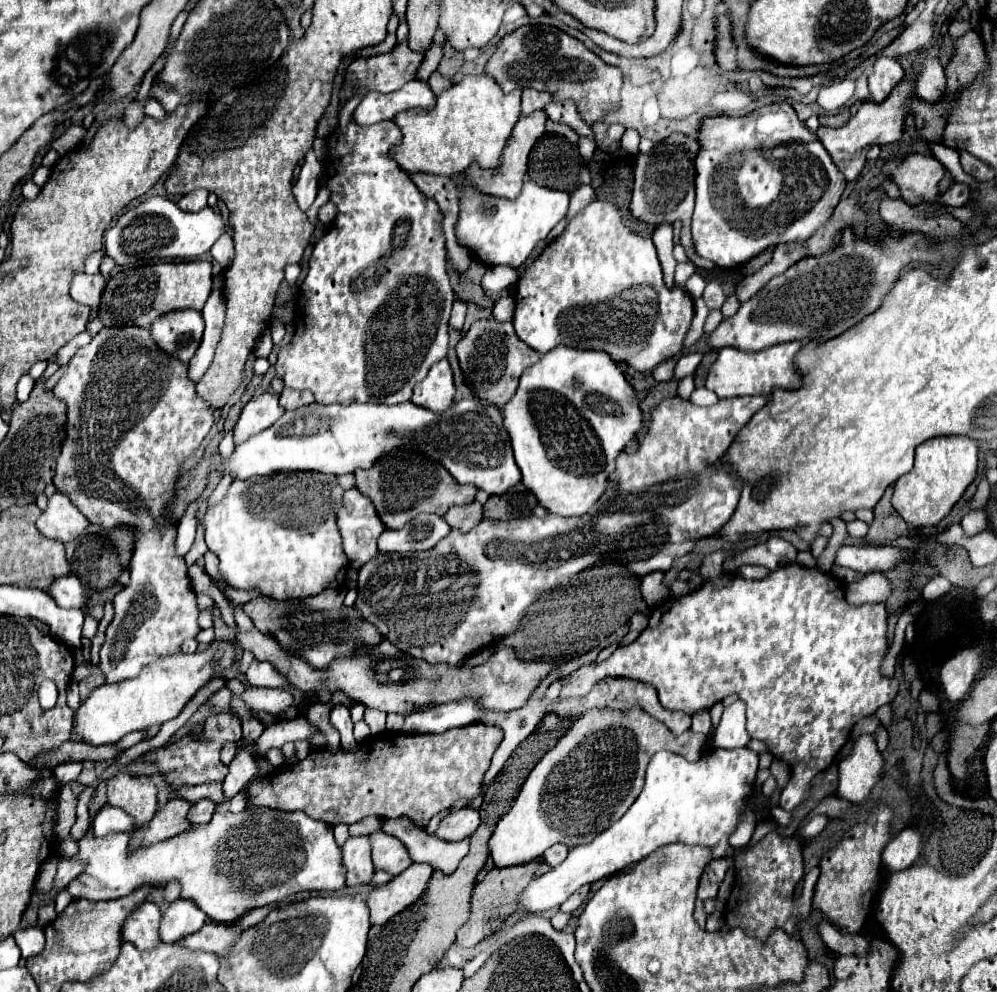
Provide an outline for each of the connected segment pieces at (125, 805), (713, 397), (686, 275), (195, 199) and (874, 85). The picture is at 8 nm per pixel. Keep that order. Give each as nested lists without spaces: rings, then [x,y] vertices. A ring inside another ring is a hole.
[[[119,772],[107,782],[107,800],[133,816],[137,828],[145,826],[157,812],[157,786],[151,776]]]
[[[695,388],[689,400],[693,404],[699,404],[699,406],[709,406],[709,404],[717,402],[717,394],[711,392],[711,390],[707,390],[707,388]]]
[[[687,262],[687,264],[677,264],[677,270],[675,270],[675,284],[677,284],[679,288],[685,288],[687,280],[693,276],[693,272],[695,272],[693,262]]]
[[[197,188],[197,190],[181,196],[181,200],[177,204],[179,204],[179,208],[185,208],[187,212],[197,212],[207,206],[207,198],[209,198],[209,190]]]
[[[877,58],[873,72],[869,76],[869,92],[873,102],[883,102],[891,90],[903,80],[903,68],[893,58]]]

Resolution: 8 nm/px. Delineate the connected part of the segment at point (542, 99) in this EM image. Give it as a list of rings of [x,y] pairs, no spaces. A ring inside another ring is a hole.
[[[525,88],[523,90],[523,114],[539,110],[551,100],[553,100],[553,94],[549,94],[549,92],[537,92],[533,88]]]

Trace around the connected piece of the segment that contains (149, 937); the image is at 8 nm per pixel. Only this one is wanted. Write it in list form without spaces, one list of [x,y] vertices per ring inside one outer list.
[[[143,902],[137,910],[133,910],[121,928],[121,938],[131,942],[137,950],[149,950],[157,946],[157,932],[159,932],[161,912],[157,904]]]

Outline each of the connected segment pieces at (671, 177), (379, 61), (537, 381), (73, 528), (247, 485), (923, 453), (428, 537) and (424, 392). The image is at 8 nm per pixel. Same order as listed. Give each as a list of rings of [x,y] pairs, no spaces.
[[[675,134],[677,142],[663,142],[655,146],[649,154],[637,154],[635,156],[635,186],[633,186],[633,198],[631,198],[631,214],[639,220],[645,220],[649,224],[673,224],[675,220],[683,220],[685,230],[691,230],[691,210],[695,206],[695,158],[701,150],[701,144],[687,136],[687,134]]]
[[[403,42],[387,54],[353,60],[347,68],[347,76],[355,80],[355,94],[361,86],[367,90],[391,92],[415,78],[421,60],[423,56],[411,52],[407,42]]]
[[[565,346],[549,350],[537,364],[523,372],[515,396],[501,408],[501,414],[525,488],[537,496],[543,508],[559,516],[583,516],[605,488],[613,486],[607,478],[615,468],[615,458],[641,428],[641,410],[635,390],[617,364],[603,352],[585,352]]]
[[[55,492],[53,496],[49,496],[47,508],[37,520],[37,528],[45,536],[61,542],[75,540],[79,534],[83,534],[87,526],[89,526],[89,520],[61,492]]]
[[[277,472],[273,476],[233,480],[225,498],[215,506],[207,506],[199,518],[199,524],[205,528],[205,542],[219,558],[223,582],[233,590],[259,590],[275,600],[305,598],[327,588],[341,588],[349,562],[335,524],[341,492],[343,488],[333,482],[333,476],[321,476],[319,472]]]
[[[941,436],[923,442],[915,452],[915,466],[893,486],[893,508],[915,528],[935,526],[945,518],[967,486],[975,480],[979,468],[979,446],[969,436]]]
[[[421,514],[405,524],[401,530],[385,530],[379,536],[381,552],[421,552],[433,548],[449,534],[451,526],[437,514]]]
[[[443,358],[429,368],[429,374],[425,376],[425,380],[415,384],[411,402],[441,414],[453,404],[453,396],[455,396],[453,372],[449,368],[447,358]]]

